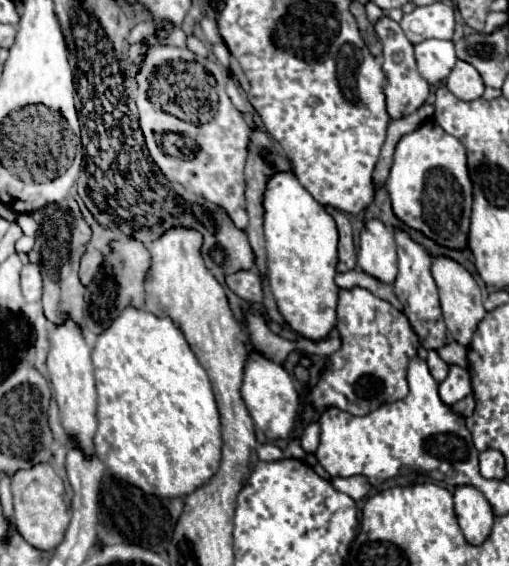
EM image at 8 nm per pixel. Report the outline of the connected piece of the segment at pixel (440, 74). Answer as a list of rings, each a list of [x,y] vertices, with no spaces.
[[[424,40],[416,44],[414,50],[418,70],[430,84],[446,80],[458,60],[454,54],[454,44],[450,40]]]

